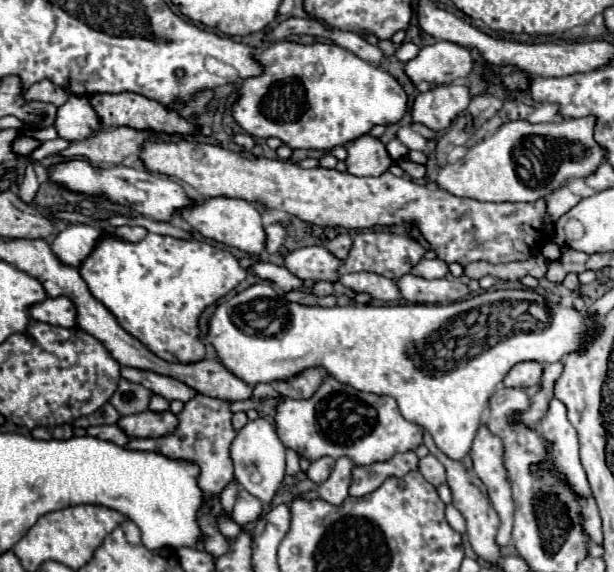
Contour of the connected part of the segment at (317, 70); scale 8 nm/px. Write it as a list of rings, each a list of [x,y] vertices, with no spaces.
[[[276,42],[260,50],[254,58],[262,62],[262,74],[242,80],[238,100],[232,106],[232,118],[238,126],[254,138],[276,136],[290,148],[306,150],[328,150],[342,146],[362,134],[368,134],[376,124],[396,124],[404,118],[408,106],[408,94],[404,88],[382,68],[358,58],[350,50],[338,44],[298,44],[298,42]]]

